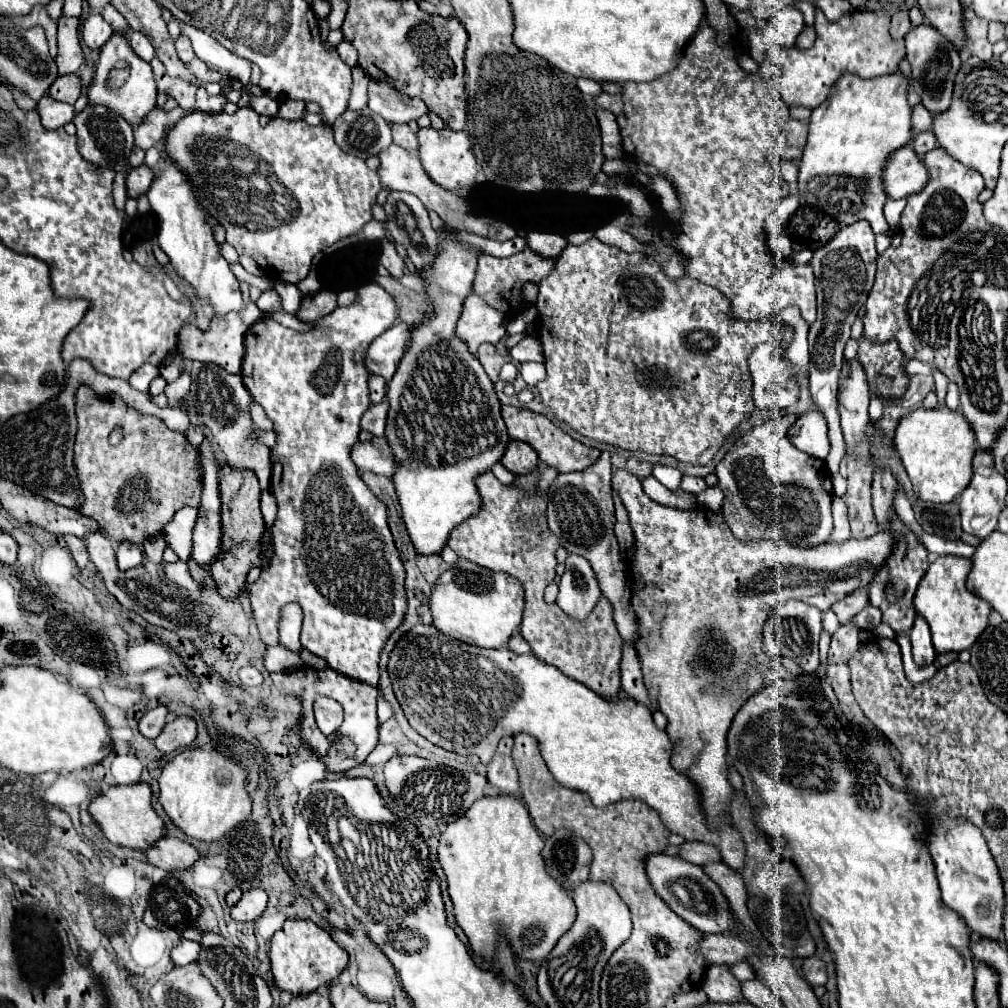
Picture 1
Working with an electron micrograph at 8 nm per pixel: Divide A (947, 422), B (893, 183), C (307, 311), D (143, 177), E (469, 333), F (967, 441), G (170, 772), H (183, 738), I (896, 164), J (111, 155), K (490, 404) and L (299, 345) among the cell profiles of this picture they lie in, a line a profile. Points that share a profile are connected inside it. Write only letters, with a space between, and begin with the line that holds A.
A F
B I
C
D
E
G
H
J
K
L

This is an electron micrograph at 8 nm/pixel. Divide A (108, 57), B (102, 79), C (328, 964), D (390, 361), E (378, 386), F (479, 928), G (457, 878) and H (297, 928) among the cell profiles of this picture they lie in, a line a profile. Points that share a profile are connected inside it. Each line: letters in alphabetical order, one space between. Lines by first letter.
A B
C H
D
E
F G

